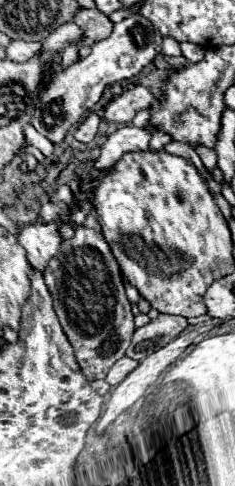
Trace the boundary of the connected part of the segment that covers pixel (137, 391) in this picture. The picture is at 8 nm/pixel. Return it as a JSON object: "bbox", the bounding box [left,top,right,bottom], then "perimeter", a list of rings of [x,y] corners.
{"bbox":[97,329,201,433],"perimeter":[[[193,329],[193,331],[185,331],[183,335],[175,337],[171,343],[167,343],[165,347],[153,351],[151,355],[147,355],[113,391],[107,403],[107,411],[105,415],[99,419],[97,423],[97,433],[103,433],[111,421],[117,419],[119,413],[123,413],[125,409],[129,409],[145,391],[149,385],[153,385],[159,375],[177,359],[183,355],[183,351],[197,339],[201,331]]]}

